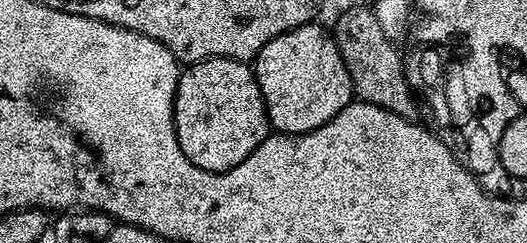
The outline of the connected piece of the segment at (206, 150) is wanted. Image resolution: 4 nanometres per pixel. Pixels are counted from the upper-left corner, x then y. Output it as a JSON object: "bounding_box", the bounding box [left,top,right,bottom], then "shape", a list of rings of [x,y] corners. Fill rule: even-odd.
{"bounding_box":[172,58,270,174],"shape":[[[203,58],[201,62],[185,65],[180,72],[172,107],[178,144],[182,152],[186,152],[186,160],[190,160],[198,168],[210,171],[211,174],[224,174],[242,164],[242,160],[253,154],[258,144],[265,142],[270,133],[268,113],[264,107],[262,92],[258,88],[256,71],[249,63],[233,58]]]}

